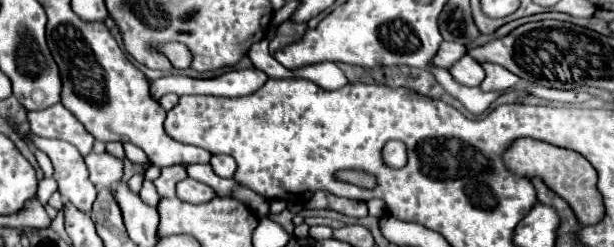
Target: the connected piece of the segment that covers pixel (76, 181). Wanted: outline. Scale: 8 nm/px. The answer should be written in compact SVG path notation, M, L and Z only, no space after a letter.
M33 137L31 141L37 149L49 155L53 167L55 167L55 181L59 183L59 193L63 197L69 197L77 209L89 213L91 205L97 197L95 185L89 181L89 171L83 161L83 155L67 141L59 139L41 139Z

